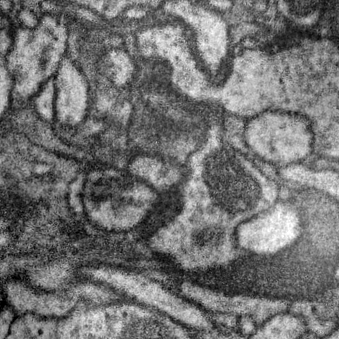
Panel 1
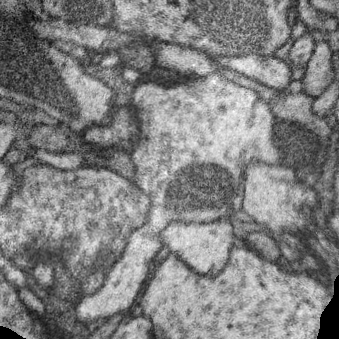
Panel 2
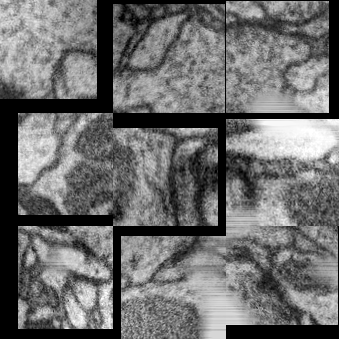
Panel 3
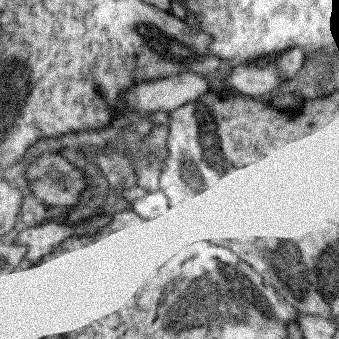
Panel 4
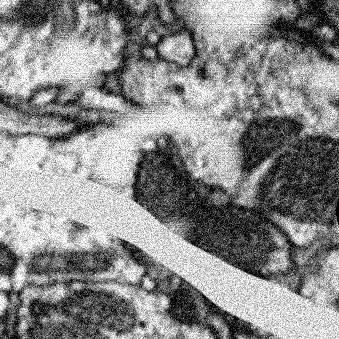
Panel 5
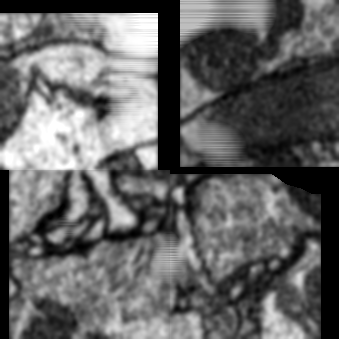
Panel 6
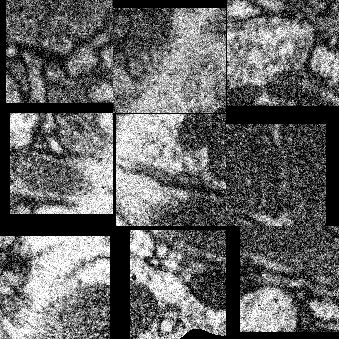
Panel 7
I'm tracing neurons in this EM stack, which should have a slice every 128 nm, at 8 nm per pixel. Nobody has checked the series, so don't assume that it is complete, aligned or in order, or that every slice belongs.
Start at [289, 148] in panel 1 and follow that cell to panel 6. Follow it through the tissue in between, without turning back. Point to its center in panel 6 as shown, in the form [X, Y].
[95, 322]

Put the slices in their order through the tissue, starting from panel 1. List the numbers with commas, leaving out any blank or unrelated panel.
1, 2, 3, 4, 5, 6, 7

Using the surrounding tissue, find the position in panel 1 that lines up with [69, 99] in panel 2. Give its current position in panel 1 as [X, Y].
[80, 203]

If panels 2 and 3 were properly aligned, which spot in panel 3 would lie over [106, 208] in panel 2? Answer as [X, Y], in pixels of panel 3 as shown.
[192, 80]

